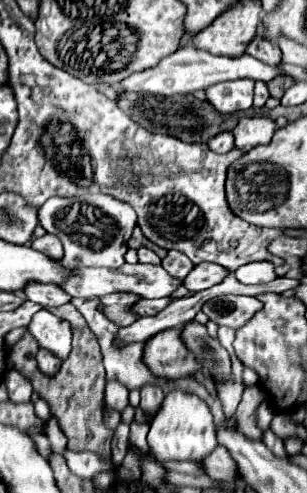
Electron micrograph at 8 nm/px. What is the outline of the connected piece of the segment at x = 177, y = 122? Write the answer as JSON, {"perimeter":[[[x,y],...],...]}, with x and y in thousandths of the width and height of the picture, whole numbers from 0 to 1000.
{"perimeter":[[[388,187],[381,215],[446,243],[446,252],[472,256],[485,268],[537,268],[557,276],[577,276],[603,288],[642,288],[668,292],[694,276],[759,264],[785,227],[759,231],[713,231],[681,207],[655,207],[635,195],[472,195],[472,187]]]}

